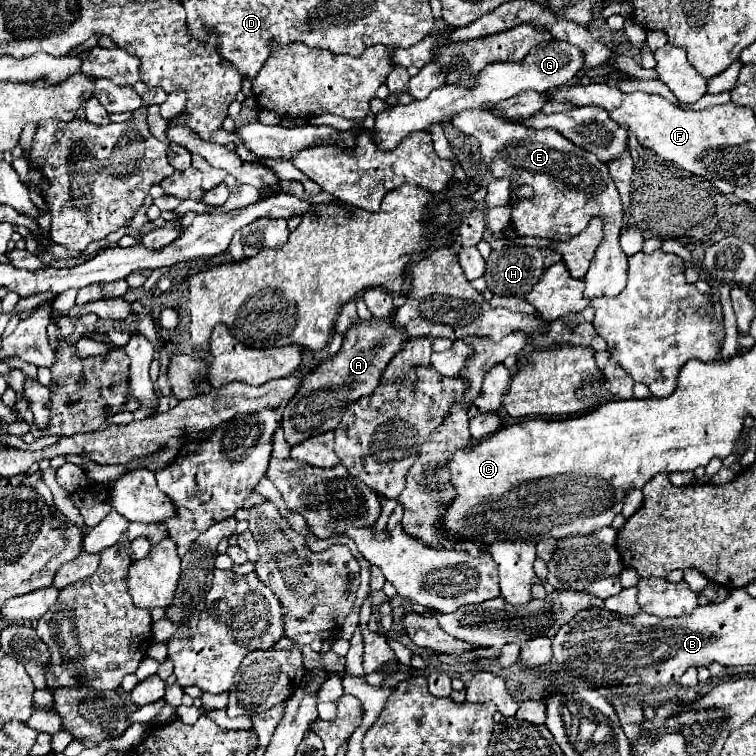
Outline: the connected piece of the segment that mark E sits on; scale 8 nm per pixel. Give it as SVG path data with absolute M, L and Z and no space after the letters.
M471 110L471 112L459 112L455 120L451 120L455 128L461 132L467 132L475 136L481 142L481 158L483 164L487 164L495 178L509 178L511 184L529 184L535 190L533 198L527 200L511 200L511 224L521 236L535 236L535 238L553 238L557 234L573 234L583 232L593 216L601 218L604 224L604 243L601 243L595 253L595 260L591 262L591 268L587 272L585 280L585 292L583 296L587 300L593 300L597 296L615 296L619 294L627 284L627 256L623 254L619 246L619 232L623 228L623 204L621 196L609 176L607 164L597 160L595 154L571 144L567 138L563 138L559 132L547 128L547 130L535 130L527 128L523 124L511 124L503 122L489 110Z

